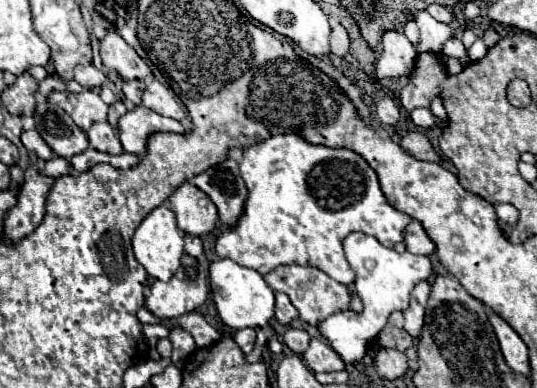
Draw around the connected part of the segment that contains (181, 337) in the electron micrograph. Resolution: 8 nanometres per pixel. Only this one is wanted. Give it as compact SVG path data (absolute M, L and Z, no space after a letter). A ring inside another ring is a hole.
M173 329L171 335L169 335L169 341L173 345L173 357L171 357L173 361L179 361L181 357L189 355L191 351L195 351L193 337L187 331L183 331L183 329Z

